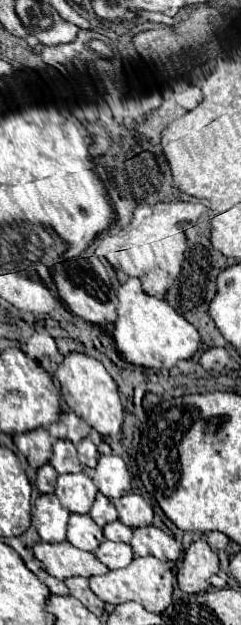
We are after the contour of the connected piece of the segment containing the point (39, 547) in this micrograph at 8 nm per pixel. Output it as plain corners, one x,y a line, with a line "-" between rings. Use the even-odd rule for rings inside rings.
67,540
49,544
49,542
37,542
33,546
33,554
37,560
43,562
43,568
59,578
71,578
71,576
85,576
91,578
95,574
105,574
109,568
99,562
99,558
93,552
79,550
71,546

